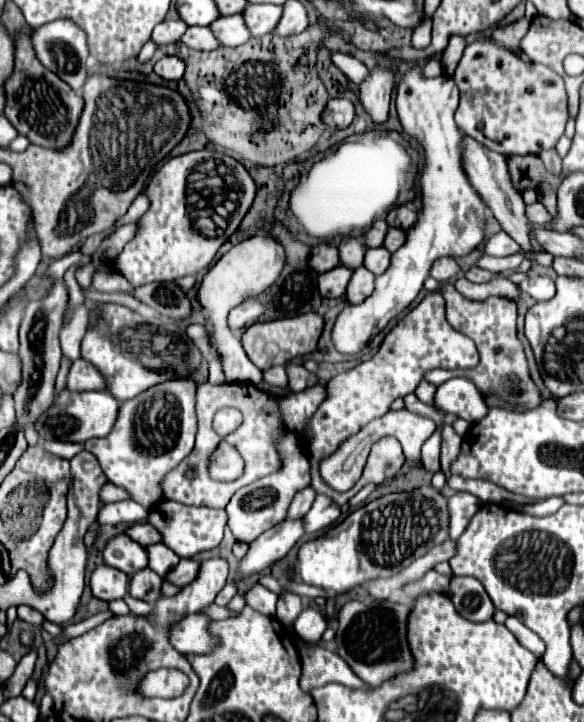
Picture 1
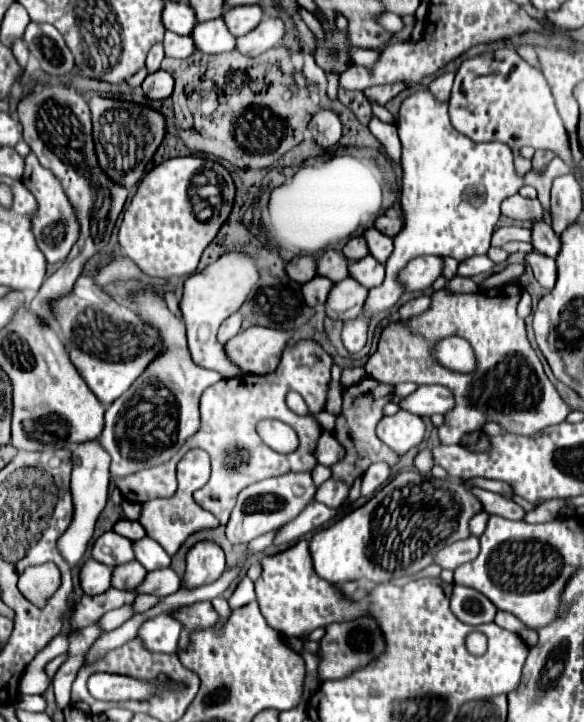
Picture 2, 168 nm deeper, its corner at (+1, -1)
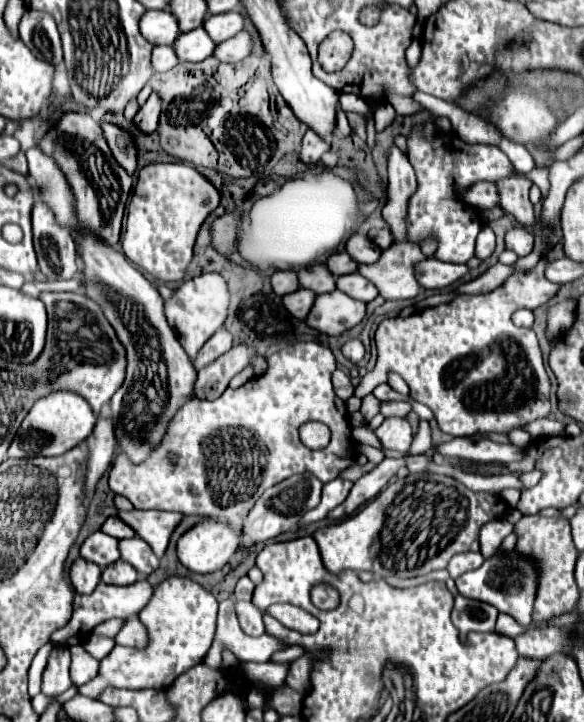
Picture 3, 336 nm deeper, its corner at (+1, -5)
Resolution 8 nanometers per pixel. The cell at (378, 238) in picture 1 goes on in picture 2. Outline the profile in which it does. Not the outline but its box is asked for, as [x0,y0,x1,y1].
[341,237,367,261]

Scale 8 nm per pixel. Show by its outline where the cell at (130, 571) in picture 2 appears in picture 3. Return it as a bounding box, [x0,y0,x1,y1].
[101,561,139,585]

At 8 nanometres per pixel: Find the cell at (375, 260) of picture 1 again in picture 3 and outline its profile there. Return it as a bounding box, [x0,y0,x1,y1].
[337,273,379,303]

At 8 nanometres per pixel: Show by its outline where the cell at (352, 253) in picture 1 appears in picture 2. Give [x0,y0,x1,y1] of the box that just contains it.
[317,249,349,283]

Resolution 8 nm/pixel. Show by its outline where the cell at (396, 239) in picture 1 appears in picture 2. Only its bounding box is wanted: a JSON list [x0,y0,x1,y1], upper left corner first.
[363,229,393,265]

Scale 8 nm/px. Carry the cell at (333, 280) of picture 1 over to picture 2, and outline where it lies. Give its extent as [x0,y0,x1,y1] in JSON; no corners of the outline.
[301,277,333,307]

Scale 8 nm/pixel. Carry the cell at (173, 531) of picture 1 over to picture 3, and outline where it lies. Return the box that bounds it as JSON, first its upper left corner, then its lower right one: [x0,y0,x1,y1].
[119,509,185,557]

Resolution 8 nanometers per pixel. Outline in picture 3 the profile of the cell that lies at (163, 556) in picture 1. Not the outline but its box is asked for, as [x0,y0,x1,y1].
[119,537,159,575]

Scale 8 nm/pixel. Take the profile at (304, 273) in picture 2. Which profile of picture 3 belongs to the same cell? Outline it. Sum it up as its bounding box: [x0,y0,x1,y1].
[271,271,299,295]

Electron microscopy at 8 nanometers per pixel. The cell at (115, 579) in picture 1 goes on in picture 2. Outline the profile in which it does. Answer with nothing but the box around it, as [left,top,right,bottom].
[79,559,111,595]

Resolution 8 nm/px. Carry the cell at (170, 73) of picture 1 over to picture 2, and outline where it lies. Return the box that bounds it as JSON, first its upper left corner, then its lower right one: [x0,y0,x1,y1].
[143,71,173,99]

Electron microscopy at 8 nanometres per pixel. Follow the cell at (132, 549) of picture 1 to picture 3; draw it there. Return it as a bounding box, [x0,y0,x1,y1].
[81,531,121,569]

